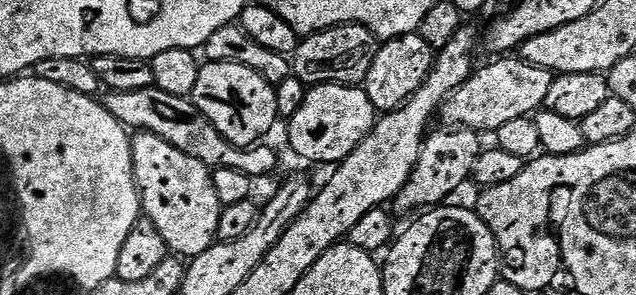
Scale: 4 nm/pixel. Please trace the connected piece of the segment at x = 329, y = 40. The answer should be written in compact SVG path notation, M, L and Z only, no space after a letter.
M359 24L335 26L329 30L320 30L309 34L297 46L291 59L295 77L298 77L308 88L325 82L339 86L360 86L374 64L374 56L380 51L381 43L372 31Z

